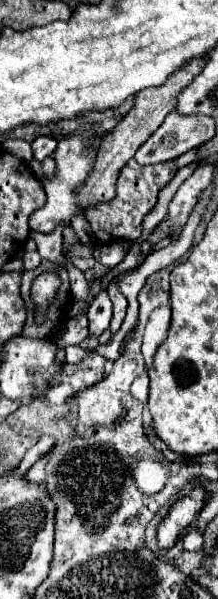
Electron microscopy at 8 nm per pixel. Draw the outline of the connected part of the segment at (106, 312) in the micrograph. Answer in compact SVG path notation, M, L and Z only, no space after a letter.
M100 291L88 309L90 337L98 337L104 329L108 329L110 319L112 319L112 301L106 291Z

